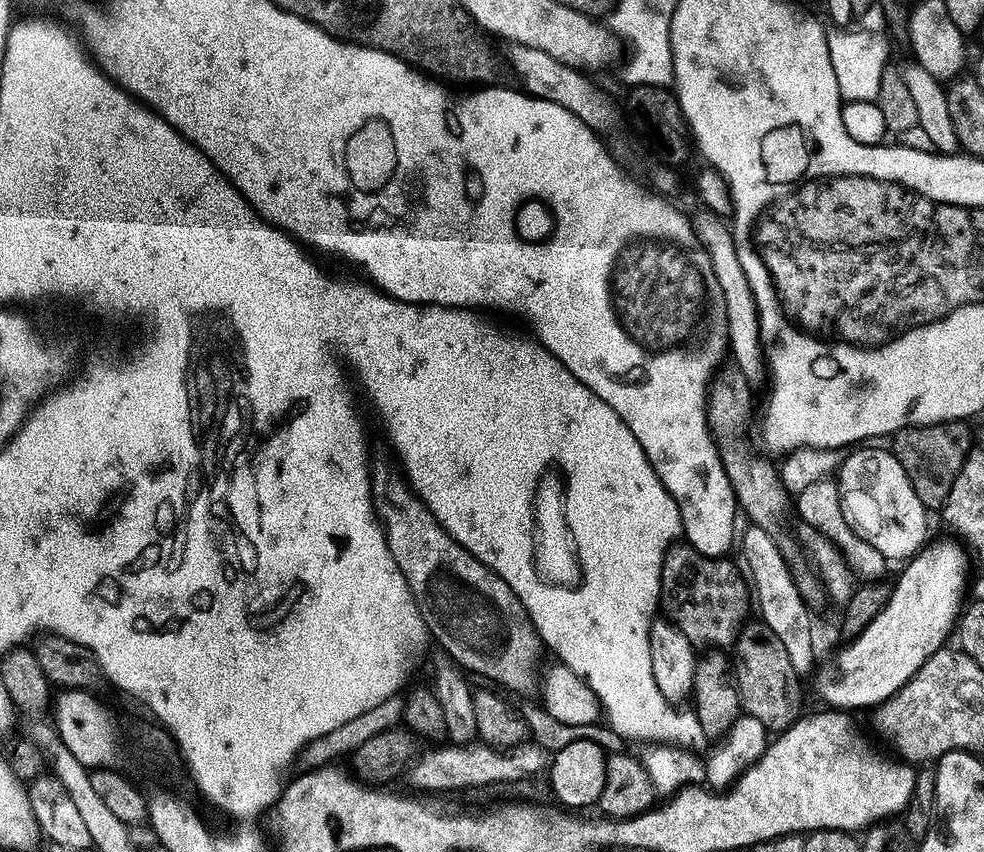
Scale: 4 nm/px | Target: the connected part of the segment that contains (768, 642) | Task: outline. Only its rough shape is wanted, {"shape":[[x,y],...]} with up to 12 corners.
{"shape":[[763,622],[736,637],[740,707],[769,733],[796,723],[802,676]]}

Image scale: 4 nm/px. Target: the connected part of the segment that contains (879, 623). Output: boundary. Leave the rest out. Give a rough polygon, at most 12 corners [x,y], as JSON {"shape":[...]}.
{"shape":[[925,543],[816,692],[875,709],[961,615],[965,549]]}

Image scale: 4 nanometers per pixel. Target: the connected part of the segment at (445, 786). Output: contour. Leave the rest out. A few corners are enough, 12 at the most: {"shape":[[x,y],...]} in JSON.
{"shape":[[519,741],[445,744],[407,769],[412,787],[450,792],[526,778],[546,764]]}

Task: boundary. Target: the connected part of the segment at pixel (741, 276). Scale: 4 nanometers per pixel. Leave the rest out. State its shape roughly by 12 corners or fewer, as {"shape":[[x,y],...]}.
{"shape":[[723,219],[693,228],[727,308],[731,357],[757,382],[766,372],[760,318]]}

